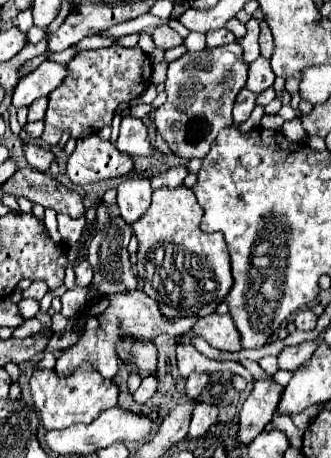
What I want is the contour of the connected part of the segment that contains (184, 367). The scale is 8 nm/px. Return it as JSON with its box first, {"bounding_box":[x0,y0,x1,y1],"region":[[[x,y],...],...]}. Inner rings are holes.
{"bounding_box":[176,346,253,382],"region":[[[178,346],[176,352],[178,352],[178,356],[176,356],[178,358],[178,370],[180,370],[182,378],[188,378],[188,374],[192,374],[192,372],[228,372],[228,370],[232,370],[232,372],[241,375],[248,382],[253,379],[249,371],[238,362],[210,360],[192,346]]]}

